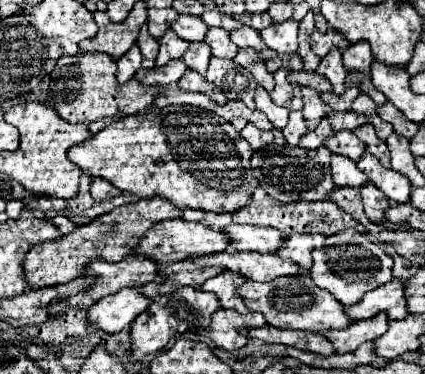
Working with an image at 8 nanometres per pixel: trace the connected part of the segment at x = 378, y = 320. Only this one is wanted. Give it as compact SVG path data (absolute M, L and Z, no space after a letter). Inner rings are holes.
M377 314L375 318L353 322L345 330L329 330L323 336L333 344L337 354L345 354L345 352L355 350L363 342L369 342L369 340L375 340L375 338L383 336L387 332L387 328L389 328L387 316L385 314Z

